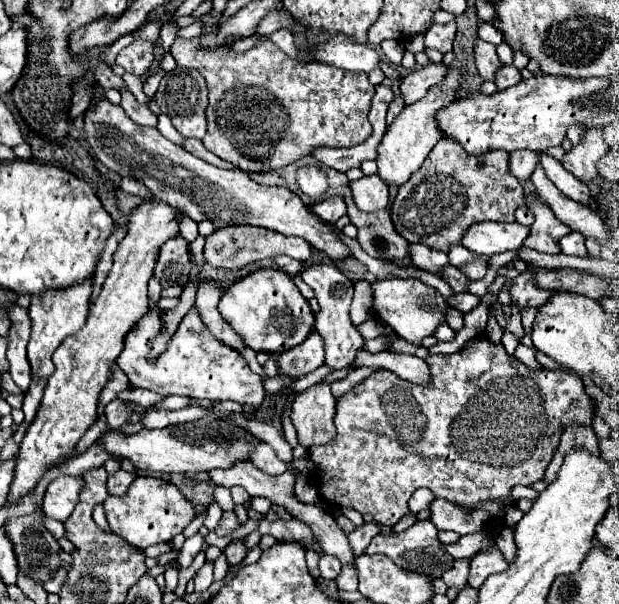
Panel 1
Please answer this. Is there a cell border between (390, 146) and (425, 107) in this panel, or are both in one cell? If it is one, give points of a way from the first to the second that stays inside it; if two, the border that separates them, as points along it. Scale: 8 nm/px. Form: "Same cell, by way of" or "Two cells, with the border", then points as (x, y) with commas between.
Same cell, by way of (412, 131)

